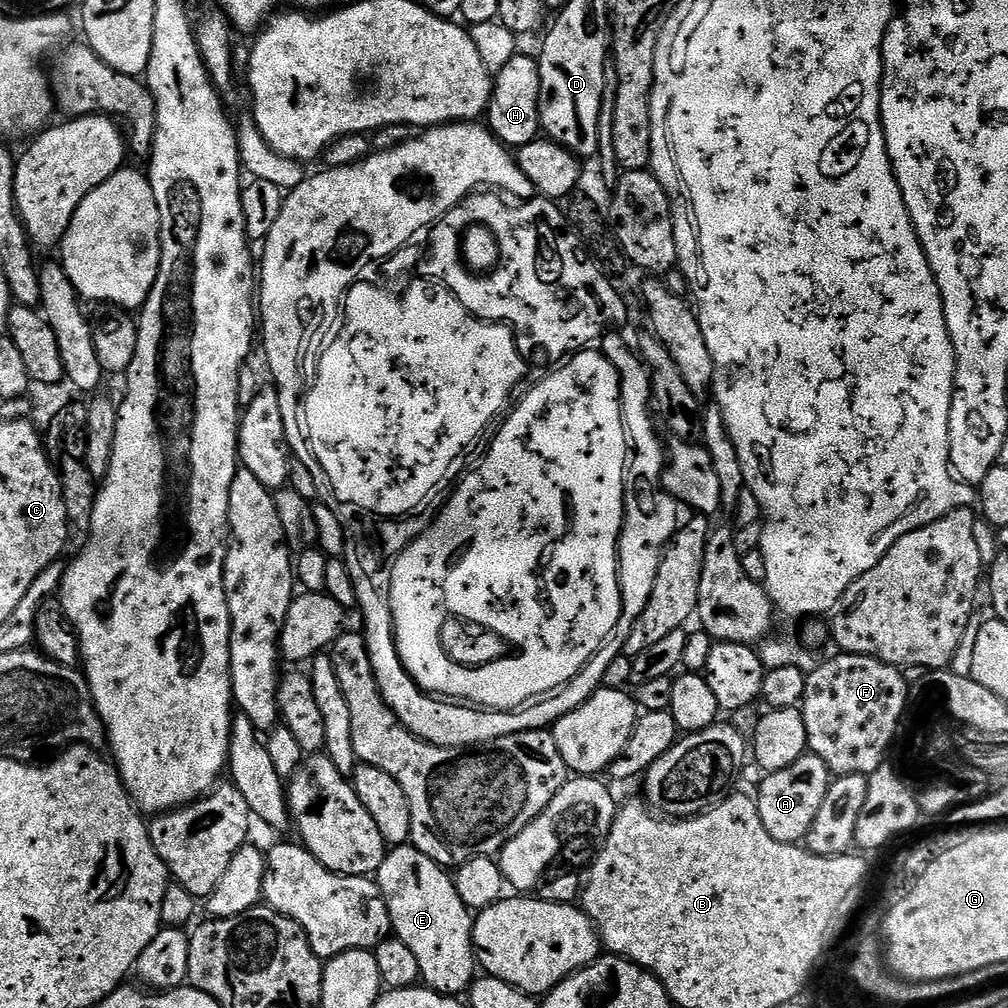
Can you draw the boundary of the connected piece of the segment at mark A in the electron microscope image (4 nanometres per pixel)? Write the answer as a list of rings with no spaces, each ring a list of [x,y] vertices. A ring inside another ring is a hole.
[[[806,754],[786,770],[769,772],[763,778],[765,780],[760,784],[760,793],[755,793],[754,799],[758,814],[762,818],[762,826],[770,830],[770,838],[783,844],[795,845],[807,841],[808,832],[818,818],[822,804],[826,802],[834,779],[834,774],[828,769],[826,762],[822,762],[822,758]]]

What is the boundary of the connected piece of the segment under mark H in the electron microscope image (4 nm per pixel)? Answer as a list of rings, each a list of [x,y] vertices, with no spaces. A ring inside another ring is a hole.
[[[517,54],[503,70],[496,74],[493,91],[488,102],[488,126],[495,136],[507,147],[521,148],[535,143],[540,127],[540,65],[535,57]]]

